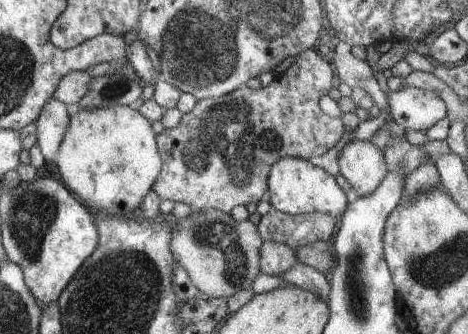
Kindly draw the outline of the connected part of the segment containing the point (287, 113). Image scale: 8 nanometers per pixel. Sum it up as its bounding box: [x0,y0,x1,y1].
[153,50,347,213]

